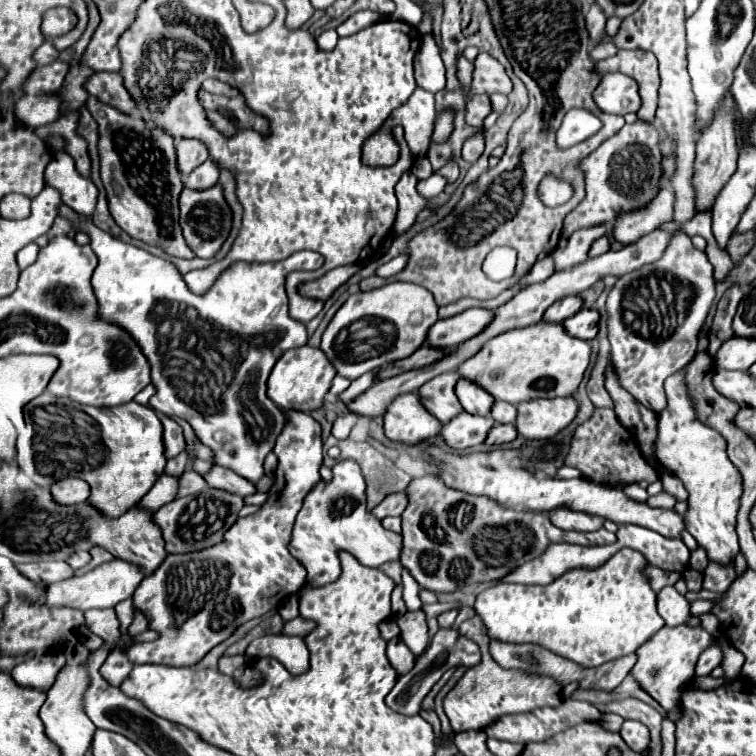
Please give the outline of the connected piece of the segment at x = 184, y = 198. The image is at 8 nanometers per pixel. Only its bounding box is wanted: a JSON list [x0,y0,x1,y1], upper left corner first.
[180,185,232,259]

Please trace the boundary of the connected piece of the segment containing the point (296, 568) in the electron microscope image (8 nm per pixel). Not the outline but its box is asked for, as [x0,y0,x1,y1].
[114,411,322,667]

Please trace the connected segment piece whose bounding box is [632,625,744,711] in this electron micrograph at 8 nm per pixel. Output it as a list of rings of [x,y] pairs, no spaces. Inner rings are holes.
[[[662,627],[656,635],[652,635],[652,639],[648,639],[636,653],[638,653],[638,663],[632,669],[632,675],[638,679],[638,683],[654,697],[660,701],[660,705],[670,711],[676,703],[680,703],[682,697],[682,687],[686,689],[692,679],[694,679],[694,665],[696,659],[700,657],[700,653],[708,647],[712,647],[712,643],[720,643],[720,647],[724,647],[724,659],[720,663],[720,667],[724,669],[724,679],[734,679],[740,675],[740,667],[744,665],[744,655],[740,655],[736,651],[736,647],[732,647],[722,635],[710,635],[708,631],[704,631],[702,627]]]

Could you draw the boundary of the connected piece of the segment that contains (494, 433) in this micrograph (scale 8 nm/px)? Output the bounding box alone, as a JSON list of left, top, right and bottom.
[486,425,516,445]

